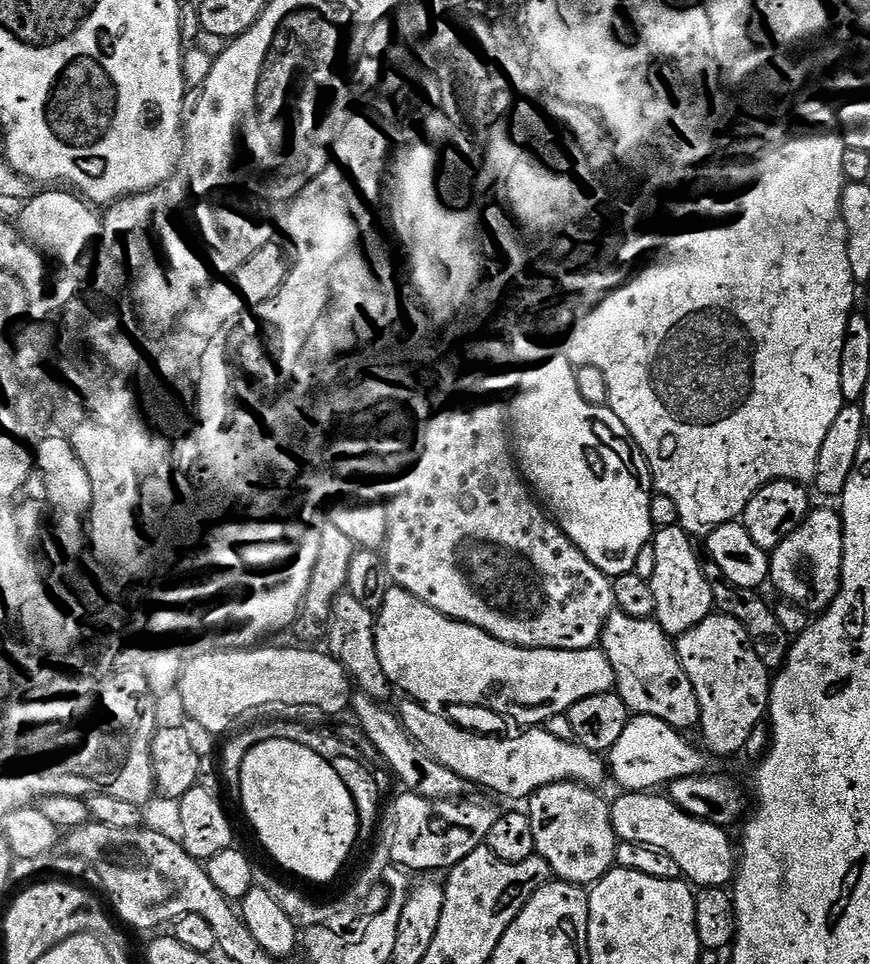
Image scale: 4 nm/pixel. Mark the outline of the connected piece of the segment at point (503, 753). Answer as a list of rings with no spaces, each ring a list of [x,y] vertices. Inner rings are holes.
[[[411,698],[403,701],[405,704],[398,708],[400,721],[404,724],[404,729],[408,735],[420,748],[435,758],[446,770],[454,770],[463,780],[468,781],[469,785],[480,788],[489,788],[492,792],[497,792],[500,796],[509,796],[512,800],[527,801],[542,786],[550,786],[558,782],[573,780],[575,784],[585,784],[593,790],[603,789],[604,783],[609,783],[610,773],[608,765],[597,753],[586,750],[582,745],[573,742],[571,739],[559,740],[549,729],[544,726],[532,726],[521,736],[508,736],[503,740],[500,736],[479,736],[476,732],[467,732],[464,728],[459,728],[452,720],[447,720],[444,716],[439,716],[439,711],[425,706]]]

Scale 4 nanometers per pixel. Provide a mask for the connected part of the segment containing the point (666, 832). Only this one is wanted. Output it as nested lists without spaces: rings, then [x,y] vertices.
[[[651,791],[624,792],[616,801],[614,799],[611,801],[610,807],[617,841],[650,846],[657,848],[662,854],[670,854],[670,858],[674,858],[674,862],[678,862],[681,877],[697,889],[723,888],[733,883],[738,860],[734,855],[734,840],[728,837],[729,833],[725,829],[686,814],[673,800],[668,799],[667,795],[653,794]]]

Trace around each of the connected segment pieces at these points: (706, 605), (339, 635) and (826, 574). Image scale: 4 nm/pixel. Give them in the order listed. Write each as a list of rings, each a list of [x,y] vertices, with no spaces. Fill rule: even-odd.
[[[664,526],[655,533],[650,544],[650,556],[652,552],[652,572],[650,571],[650,583],[654,590],[654,606],[656,615],[654,617],[661,630],[667,632],[669,636],[678,638],[686,630],[698,626],[708,616],[713,615],[714,605],[712,602],[712,591],[708,581],[708,573],[705,565],[700,565],[700,560],[696,557],[696,548],[693,537],[689,536],[683,528],[679,526]]]
[[[343,591],[332,607],[332,617],[328,619],[326,633],[327,655],[344,665],[353,685],[377,702],[388,702],[394,695],[392,683],[386,678],[386,670],[382,670],[382,662],[378,662],[378,646],[376,645],[377,613],[366,610],[358,598]]]
[[[813,507],[807,518],[770,552],[770,584],[781,592],[789,604],[808,614],[823,614],[840,592],[840,575],[844,557],[844,522],[835,507]]]

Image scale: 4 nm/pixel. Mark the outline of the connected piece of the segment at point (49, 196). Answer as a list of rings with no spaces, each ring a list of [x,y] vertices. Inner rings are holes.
[[[46,188],[25,201],[16,225],[24,240],[30,242],[53,261],[64,264],[65,269],[86,266],[95,254],[100,241],[105,241],[103,219],[79,195],[62,188]]]

